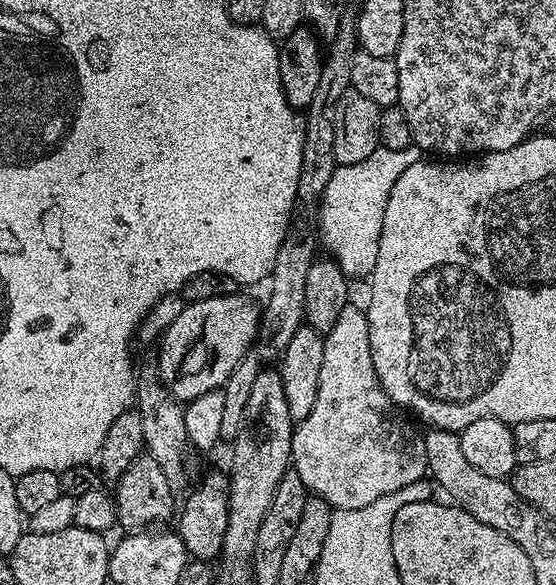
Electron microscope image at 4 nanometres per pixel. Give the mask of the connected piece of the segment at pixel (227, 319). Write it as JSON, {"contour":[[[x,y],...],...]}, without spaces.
{"contour":[[[236,291],[230,296],[216,296],[186,303],[179,318],[176,318],[160,337],[161,357],[155,360],[155,365],[165,388],[177,401],[198,400],[211,390],[224,389],[226,382],[231,378],[231,370],[235,370],[235,366],[239,366],[241,359],[250,355],[259,336],[262,309],[258,301],[256,304],[251,297],[241,295],[240,291]]]}

